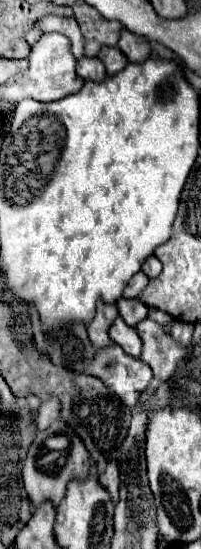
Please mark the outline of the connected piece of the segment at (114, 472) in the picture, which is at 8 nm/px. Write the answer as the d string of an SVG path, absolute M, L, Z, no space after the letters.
M110 461L106 471L104 471L104 477L100 477L100 483L108 489L112 501L118 501L118 485L120 485L120 475L118 475L118 465L116 461Z

